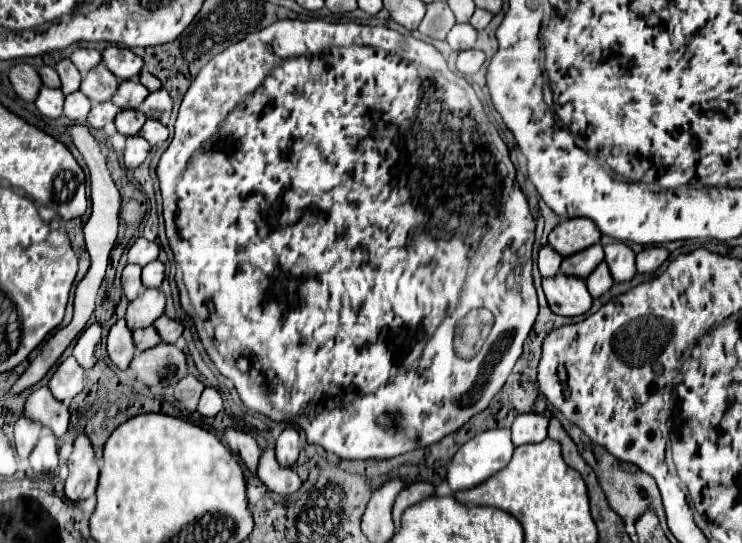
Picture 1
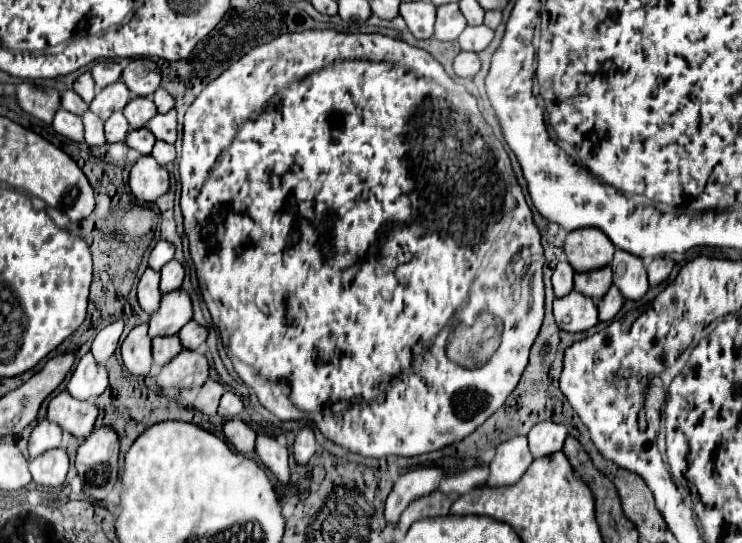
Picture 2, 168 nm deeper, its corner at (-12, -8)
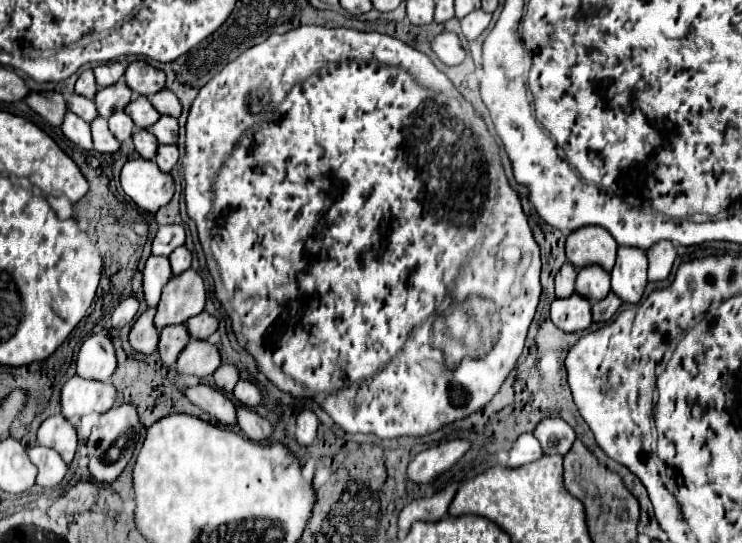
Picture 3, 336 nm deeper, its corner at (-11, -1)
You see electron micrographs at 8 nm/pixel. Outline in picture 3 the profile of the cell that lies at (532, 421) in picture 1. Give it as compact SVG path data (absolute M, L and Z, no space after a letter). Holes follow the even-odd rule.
M561 417L543 419L535 427L533 435L539 439L545 455L555 455L555 453L565 455L567 449L571 449L573 441L575 441L573 427L567 421L563 421Z

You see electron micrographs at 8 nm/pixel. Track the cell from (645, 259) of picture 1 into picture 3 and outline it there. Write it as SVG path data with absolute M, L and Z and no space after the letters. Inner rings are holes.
M661 241L659 245L653 245L651 251L647 251L649 259L649 281L661 281L669 275L673 261L677 257L675 247L669 241Z

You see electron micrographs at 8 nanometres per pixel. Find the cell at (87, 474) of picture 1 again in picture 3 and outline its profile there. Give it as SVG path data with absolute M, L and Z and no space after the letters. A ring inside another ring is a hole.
M119 405L119 407L111 407L107 413L103 413L97 421L97 425L91 429L89 439L85 441L87 453L89 453L89 471L91 477L99 483L111 485L121 471L125 469L125 465L129 463L133 451L135 451L135 437L139 439L141 433L141 425L139 425L139 417L133 405Z

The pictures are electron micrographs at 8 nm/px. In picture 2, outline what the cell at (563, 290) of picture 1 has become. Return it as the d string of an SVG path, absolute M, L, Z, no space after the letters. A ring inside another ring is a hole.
M570 292L554 300L554 318L564 332L586 332L598 322L596 302L580 292Z

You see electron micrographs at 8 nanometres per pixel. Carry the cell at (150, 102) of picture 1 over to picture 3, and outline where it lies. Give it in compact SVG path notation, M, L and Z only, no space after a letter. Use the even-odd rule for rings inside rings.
M163 115L157 123L153 123L153 125L149 127L149 131L157 137L159 143L177 143L179 125L177 125L177 119L175 119L175 117Z

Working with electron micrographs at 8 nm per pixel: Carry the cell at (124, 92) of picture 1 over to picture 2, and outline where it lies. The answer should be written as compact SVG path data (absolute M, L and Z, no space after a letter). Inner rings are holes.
M132 98L126 108L124 108L124 118L128 120L130 128L144 128L146 122L156 116L156 106L152 102L152 98Z

